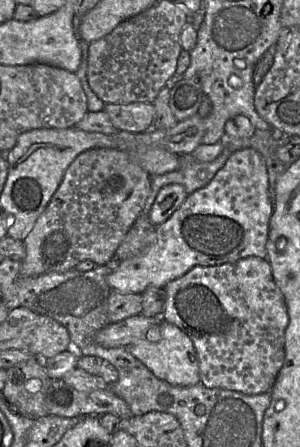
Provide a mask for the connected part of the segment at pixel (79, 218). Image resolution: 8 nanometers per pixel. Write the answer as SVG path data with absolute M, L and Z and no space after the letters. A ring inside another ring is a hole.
M98 148L80 153L22 241L25 258L21 261L21 276L63 273L86 260L97 266L107 264L142 213L150 192L151 176L128 152Z

